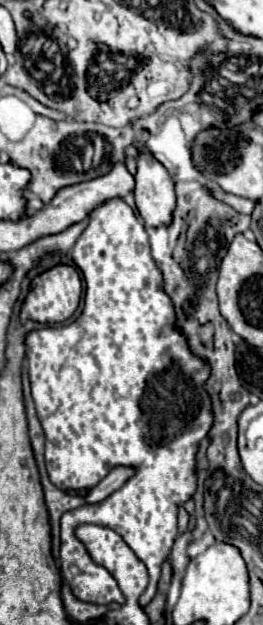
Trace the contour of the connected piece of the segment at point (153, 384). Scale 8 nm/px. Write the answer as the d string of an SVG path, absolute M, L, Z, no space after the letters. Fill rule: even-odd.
M108 199L102 207L96 207L90 213L90 223L74 245L72 261L82 271L86 281L82 315L68 327L32 331L30 335L34 335L34 339L30 339L30 335L24 339L31 394L38 419L46 433L46 469L52 483L66 483L66 487L74 489L98 485L116 465L134 465L138 471L104 501L86 503L62 515L60 569L78 599L100 605L124 603L124 593L118 583L112 581L106 567L92 563L82 543L74 533L70 533L70 525L96 523L110 527L148 567L150 583L138 599L138 605L144 607L156 593L156 587L152 585L156 585L162 561L170 555L172 543L178 535L178 505L184 503L196 489L194 453L200 439L206 437L212 425L212 405L208 393L204 391L208 367L202 359L190 353L186 339L176 331L172 301L160 289L160 271L152 261L148 235L124 199ZM168 323L170 337L160 333Z

